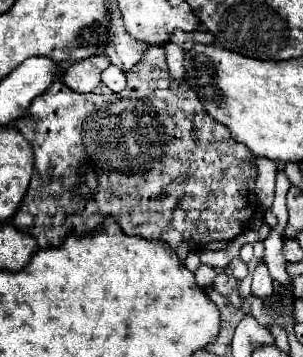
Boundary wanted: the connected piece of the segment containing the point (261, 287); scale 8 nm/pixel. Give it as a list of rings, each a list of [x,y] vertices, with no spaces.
[[[260,260],[253,272],[251,293],[254,297],[264,297],[272,293],[272,277],[264,265],[264,260]]]

